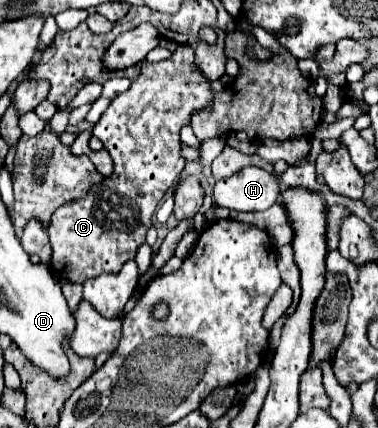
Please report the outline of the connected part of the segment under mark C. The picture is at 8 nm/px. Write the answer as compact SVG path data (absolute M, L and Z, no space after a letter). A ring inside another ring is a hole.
M179 45L171 59L161 63L141 61L141 75L131 81L127 93L115 97L109 109L103 113L99 123L93 127L93 135L103 141L104 147L111 153L115 171L111 177L103 179L99 185L93 185L85 199L73 201L71 205L61 205L49 225L49 239L53 247L53 261L51 269L55 277L67 279L73 283L85 283L87 279L99 277L103 273L119 273L125 261L133 259L137 247L145 243L145 235L153 225L153 215L163 199L165 191L173 185L175 177L183 169L183 157L179 155L179 131L183 125L189 123L191 113L203 109L211 103L211 89L207 79L199 73L193 47Z

